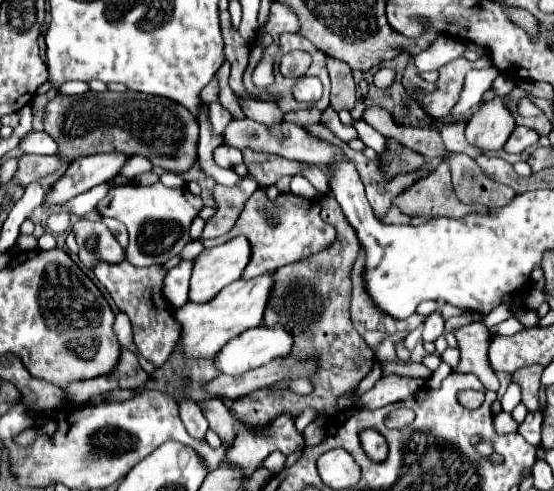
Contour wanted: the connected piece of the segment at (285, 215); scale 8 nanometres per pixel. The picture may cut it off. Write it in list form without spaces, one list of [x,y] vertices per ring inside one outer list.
[[[257,189],[245,203],[243,213],[239,215],[235,227],[217,239],[203,239],[203,247],[225,243],[233,237],[247,237],[251,243],[251,261],[243,271],[243,279],[255,279],[259,275],[271,273],[283,265],[297,263],[309,255],[315,255],[319,251],[325,251],[333,245],[337,231],[333,225],[325,223],[319,215],[321,205],[311,199],[297,197],[293,193],[281,193],[275,201],[269,201],[265,195],[265,189]]]

